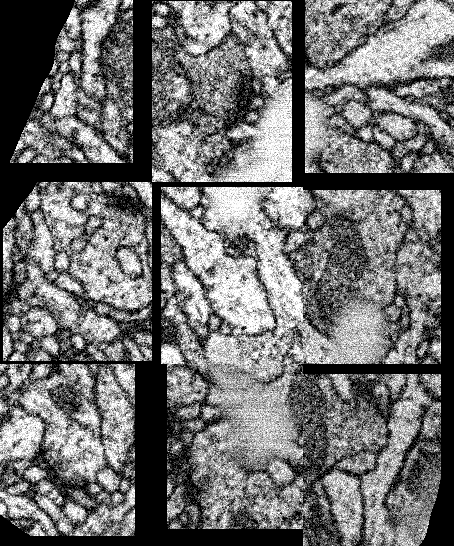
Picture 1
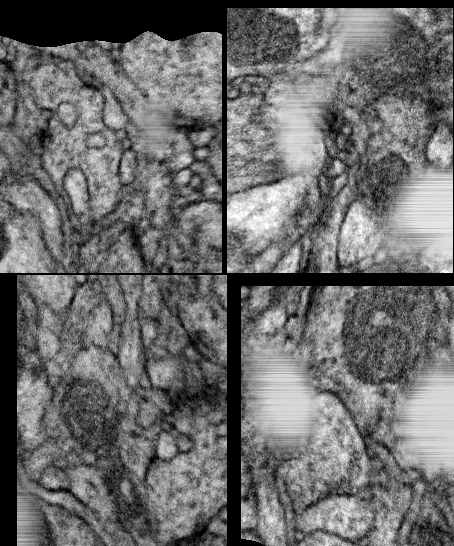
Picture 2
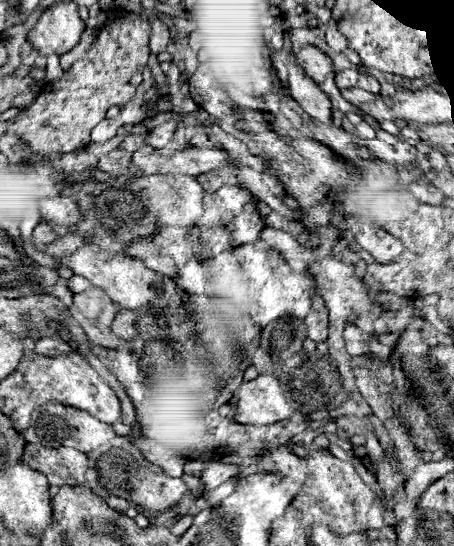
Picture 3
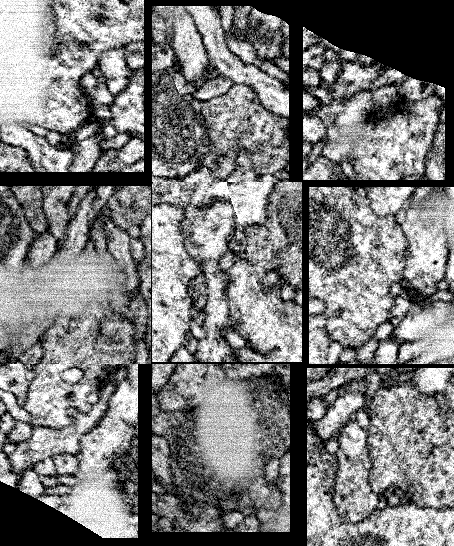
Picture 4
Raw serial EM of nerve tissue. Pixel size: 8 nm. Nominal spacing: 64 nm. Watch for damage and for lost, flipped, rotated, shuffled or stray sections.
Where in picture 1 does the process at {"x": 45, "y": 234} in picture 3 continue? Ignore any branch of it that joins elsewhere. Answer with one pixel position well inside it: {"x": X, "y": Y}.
{"x": 356, "y": 464}

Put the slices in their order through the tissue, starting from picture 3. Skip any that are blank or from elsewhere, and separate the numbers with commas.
3, 2, 1, 4

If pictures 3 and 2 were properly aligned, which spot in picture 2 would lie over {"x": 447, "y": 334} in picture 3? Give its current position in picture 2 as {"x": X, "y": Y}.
{"x": 17, "y": 81}

